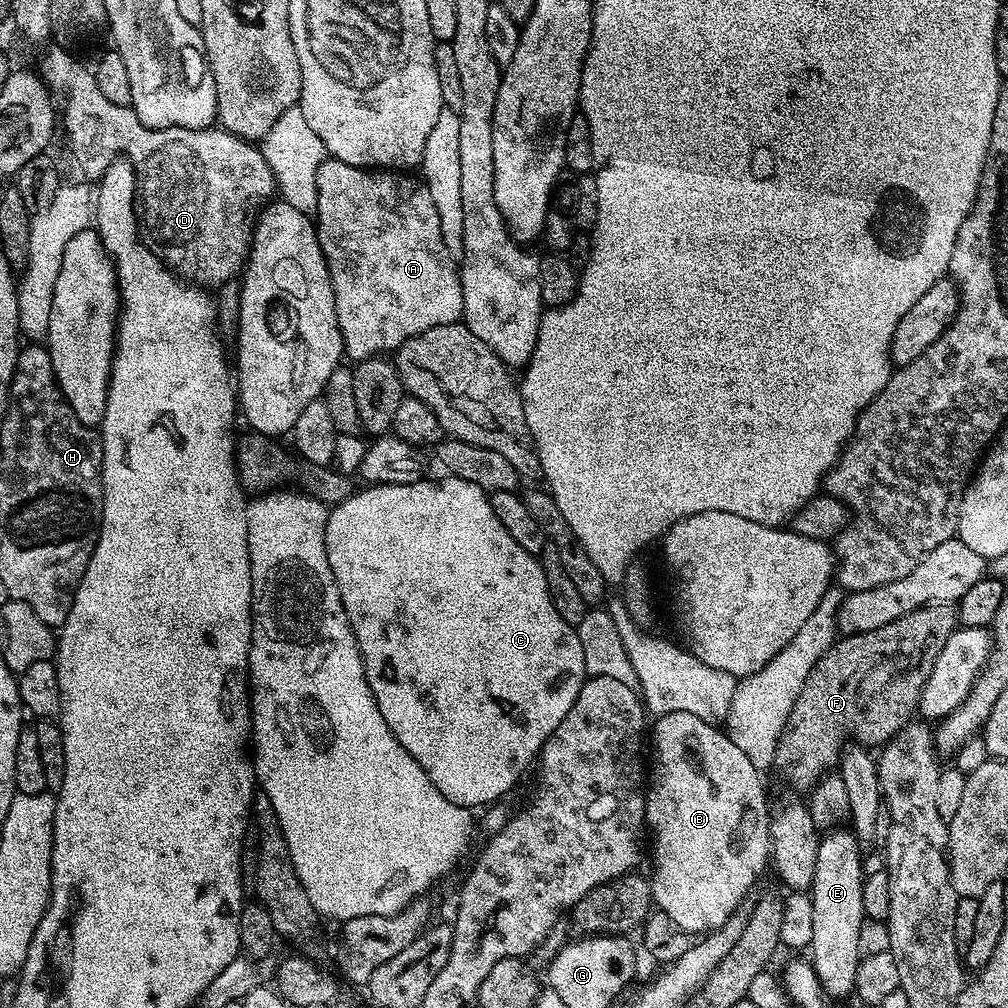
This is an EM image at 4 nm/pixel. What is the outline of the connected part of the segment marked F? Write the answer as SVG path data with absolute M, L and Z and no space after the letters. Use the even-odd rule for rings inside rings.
M945 602L943 604L924 604L918 610L914 610L910 614L906 614L902 618L898 618L894 622L890 622L886 626L878 626L878 630L870 630L869 632L858 632L855 634L845 635L843 638L837 639L831 648L824 651L816 660L813 669L810 670L809 676L804 679L804 684L797 695L796 701L793 704L793 709L790 710L789 720L785 724L784 732L780 739L776 742L776 756L774 768L781 772L798 791L807 793L809 790L815 788L819 783L821 777L831 773L833 769L839 765L841 755L846 748L846 741L844 742L844 728L852 728L852 732L857 736L855 738L861 745L871 746L870 744L877 744L883 746L913 719L914 713L920 706L920 691L924 689L926 678L930 678L934 662L938 658L938 654L942 646L946 644L950 638L950 634L955 632L958 627L958 612L951 603Z

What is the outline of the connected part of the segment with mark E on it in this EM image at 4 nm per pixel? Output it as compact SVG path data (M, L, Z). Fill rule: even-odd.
M832 830L820 841L818 862L810 899L814 906L814 938L810 963L829 997L853 995L856 971L862 959L860 931L864 928L864 882L866 867L860 861L862 844L852 830Z

